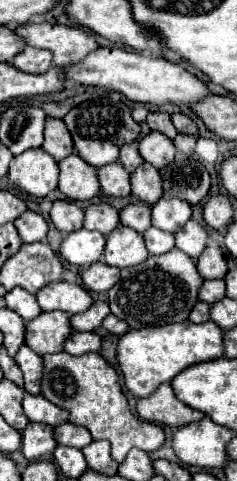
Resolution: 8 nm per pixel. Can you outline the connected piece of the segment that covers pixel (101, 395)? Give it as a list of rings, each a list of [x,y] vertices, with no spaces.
[[[66,352],[60,354],[46,354],[42,356],[44,360],[44,376],[42,376],[42,396],[46,400],[50,400],[52,404],[64,408],[70,412],[70,422],[76,426],[84,426],[94,440],[108,440],[112,444],[112,458],[116,462],[122,462],[128,454],[130,448],[140,448],[144,452],[152,452],[156,448],[160,448],[164,444],[164,430],[152,422],[144,422],[142,418],[136,418],[130,408],[128,408],[128,400],[120,390],[120,382],[118,382],[118,374],[116,370],[100,356],[94,352],[82,354],[82,356],[70,356]]]

